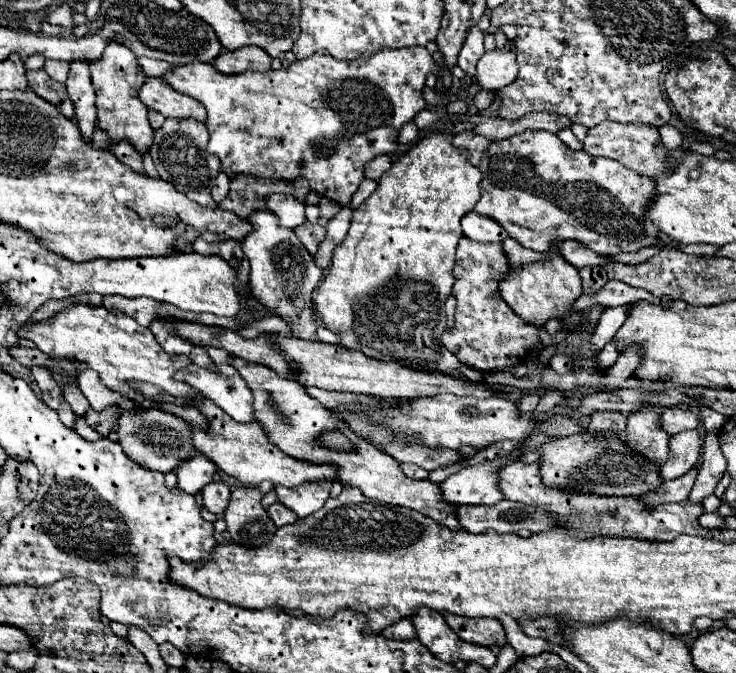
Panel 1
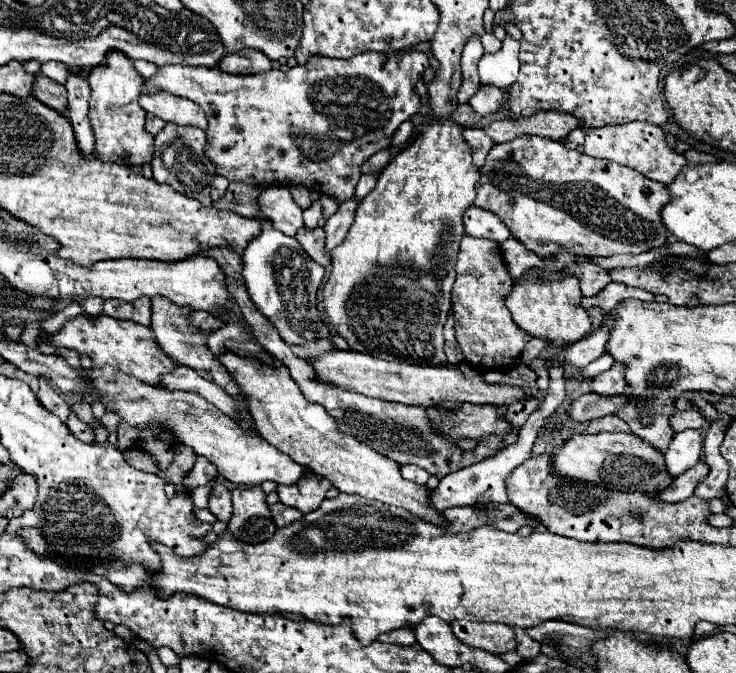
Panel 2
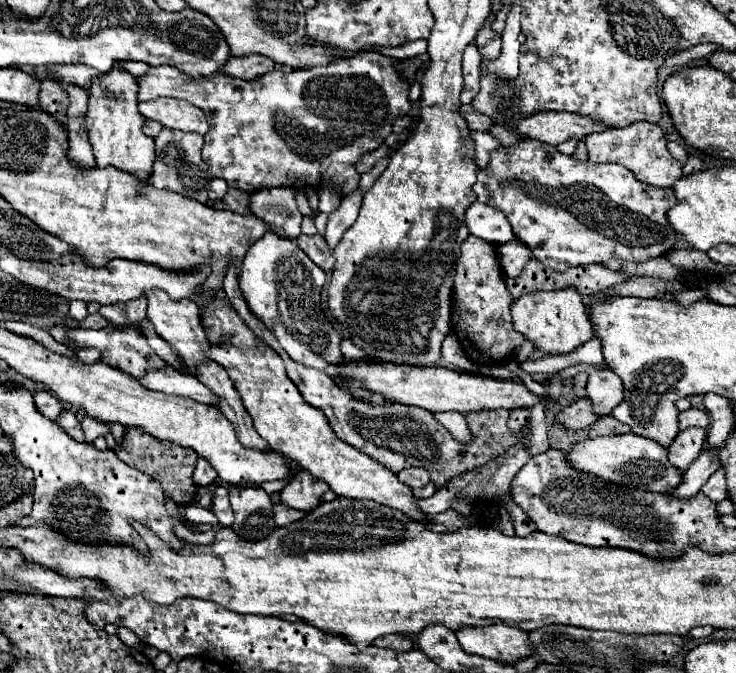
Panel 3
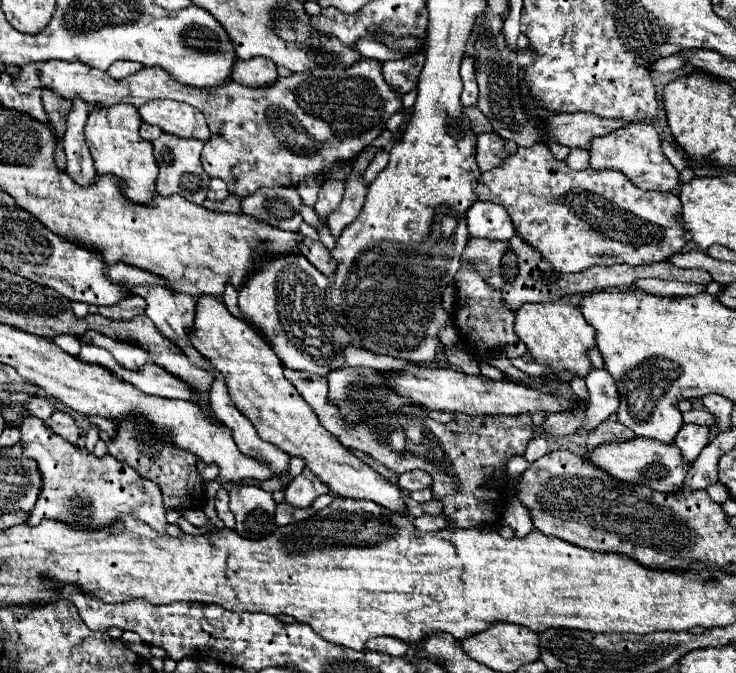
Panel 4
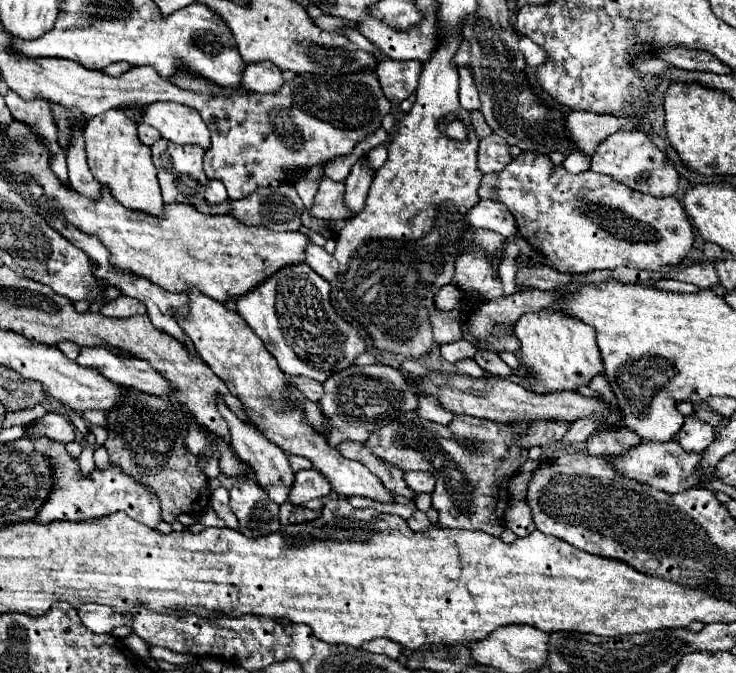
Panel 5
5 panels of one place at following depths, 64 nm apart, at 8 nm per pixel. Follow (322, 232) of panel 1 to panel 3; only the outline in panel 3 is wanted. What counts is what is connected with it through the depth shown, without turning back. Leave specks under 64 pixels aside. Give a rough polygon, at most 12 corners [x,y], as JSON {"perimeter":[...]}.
{"perimeter":[[300,234],[296,244],[324,270],[334,266],[324,236]]}

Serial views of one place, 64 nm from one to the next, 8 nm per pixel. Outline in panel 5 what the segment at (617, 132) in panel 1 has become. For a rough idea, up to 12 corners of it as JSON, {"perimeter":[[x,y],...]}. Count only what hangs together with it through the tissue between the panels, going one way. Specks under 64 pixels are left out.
{"perimeter":[[642,128],[608,136],[590,170],[672,196],[678,172]]}

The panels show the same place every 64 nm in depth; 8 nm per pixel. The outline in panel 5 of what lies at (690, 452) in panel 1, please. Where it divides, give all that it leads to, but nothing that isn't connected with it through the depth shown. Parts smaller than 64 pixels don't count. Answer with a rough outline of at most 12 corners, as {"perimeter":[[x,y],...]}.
{"perimeter":[[686,418],[676,438],[686,452],[704,452],[714,428]]}

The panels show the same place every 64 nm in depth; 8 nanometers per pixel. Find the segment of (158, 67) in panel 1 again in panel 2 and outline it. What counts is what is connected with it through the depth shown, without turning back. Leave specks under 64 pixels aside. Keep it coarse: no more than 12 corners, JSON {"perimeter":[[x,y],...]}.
{"perimeter":[[134,60],[134,68],[142,78],[154,76],[158,66],[146,60]]}

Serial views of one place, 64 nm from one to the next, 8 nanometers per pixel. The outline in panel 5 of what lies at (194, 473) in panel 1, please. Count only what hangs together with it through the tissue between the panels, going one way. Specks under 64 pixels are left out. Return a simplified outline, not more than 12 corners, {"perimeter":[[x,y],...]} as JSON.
{"perimeter":[[200,458],[200,470],[212,480],[220,474],[218,458]]}

